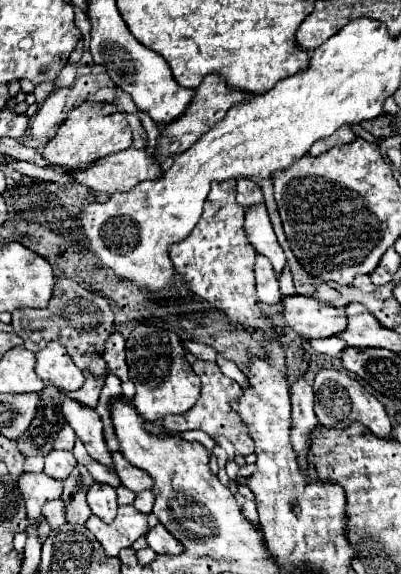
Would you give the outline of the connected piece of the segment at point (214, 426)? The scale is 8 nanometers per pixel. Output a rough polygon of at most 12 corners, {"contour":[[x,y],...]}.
{"contour":[[195,361],[201,395],[169,431],[225,435],[239,455],[253,453],[247,425],[229,401],[241,387],[215,361]]}

